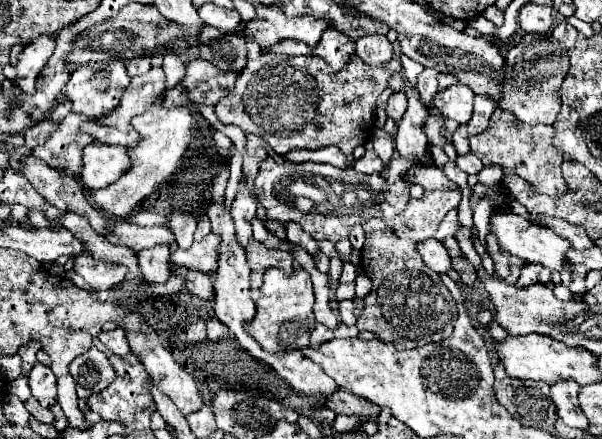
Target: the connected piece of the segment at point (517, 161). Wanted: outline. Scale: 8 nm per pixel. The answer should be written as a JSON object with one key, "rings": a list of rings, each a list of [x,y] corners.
{"rings":[[[496,109],[490,117],[486,131],[470,137],[470,151],[482,159],[484,165],[500,165],[504,173],[516,173],[526,179],[538,193],[550,197],[560,197],[566,193],[566,183],[560,173],[562,153],[552,145],[554,127],[552,125],[526,125],[512,117],[510,113]]]}

